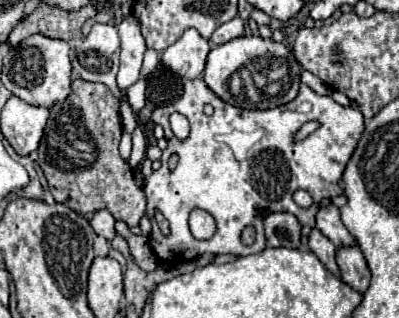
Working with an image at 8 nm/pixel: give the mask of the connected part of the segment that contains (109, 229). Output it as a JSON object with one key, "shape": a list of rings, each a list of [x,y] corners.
{"shape":[[[102,209],[102,211],[96,211],[94,217],[90,219],[90,225],[92,229],[96,231],[96,235],[112,241],[116,237],[116,231],[114,231],[114,217],[110,211]]]}

